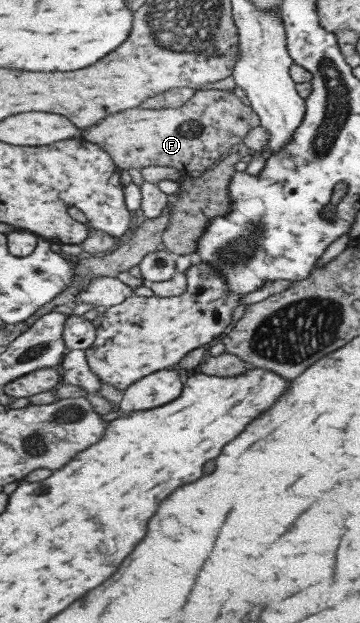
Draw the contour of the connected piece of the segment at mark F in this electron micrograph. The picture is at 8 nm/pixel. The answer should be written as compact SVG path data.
M199 90L186 103L176 108L143 109L135 107L123 110L117 114L111 114L103 121L91 128L85 128L82 138L87 139L112 155L113 161L122 169L136 168L140 170L143 166L172 166L186 174L193 170L206 171L217 165L219 158L231 150L233 146L244 142L244 138L261 126L260 115L256 110L241 102L237 94L227 90Z

